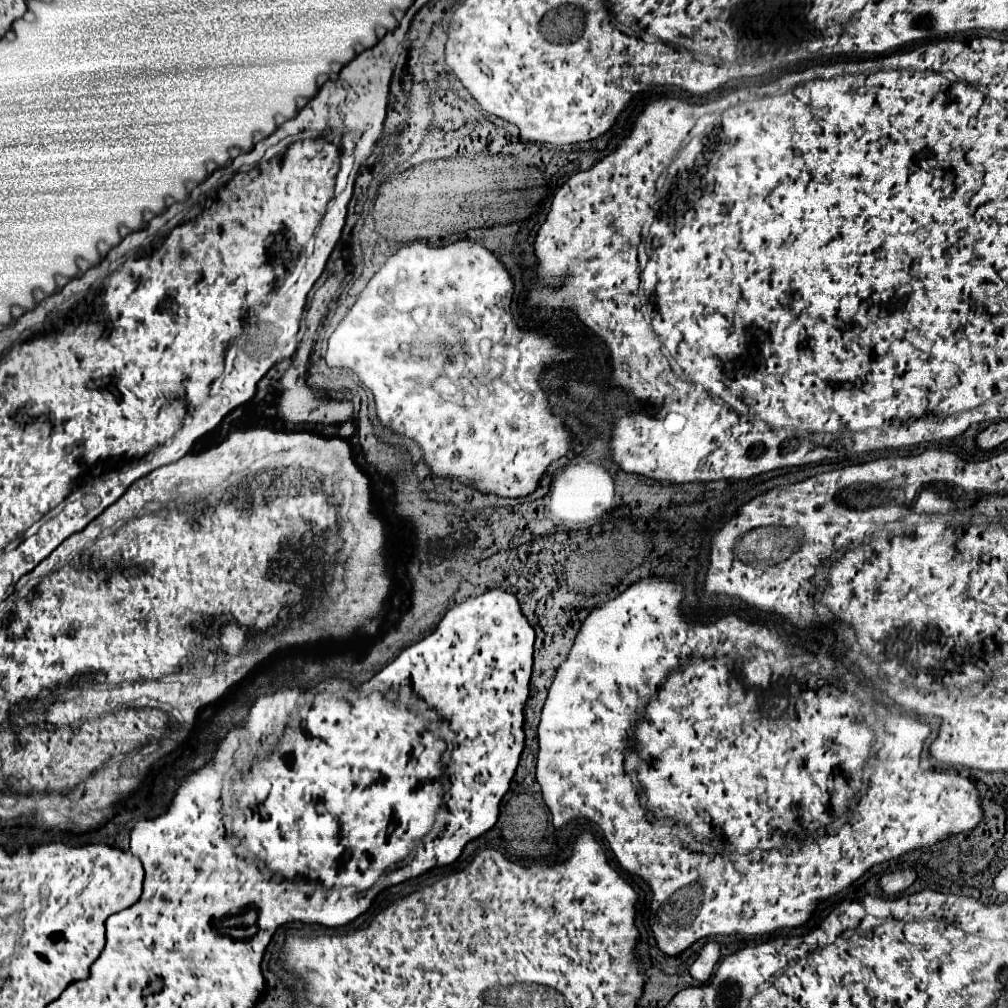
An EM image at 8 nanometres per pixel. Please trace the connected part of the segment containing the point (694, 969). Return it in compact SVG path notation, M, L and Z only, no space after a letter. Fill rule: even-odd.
M706 943L698 955L698 959L694 961L694 965L690 967L690 975L698 981L698 983L706 983L714 971L714 965L720 959L720 945L718 943Z

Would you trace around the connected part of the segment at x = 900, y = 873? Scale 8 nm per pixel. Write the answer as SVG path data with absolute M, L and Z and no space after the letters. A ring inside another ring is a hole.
M898 869L882 875L878 881L878 887L882 889L884 895L896 895L908 889L914 883L914 879L916 879L916 873L912 869Z

